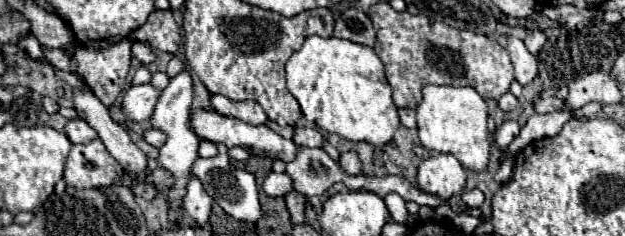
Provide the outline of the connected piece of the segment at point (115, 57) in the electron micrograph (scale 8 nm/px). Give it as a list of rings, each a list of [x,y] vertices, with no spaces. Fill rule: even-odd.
[[[123,39],[123,41],[115,43],[115,47],[107,47],[107,51],[91,51],[89,47],[79,47],[71,59],[67,59],[67,55],[61,49],[45,49],[43,47],[43,51],[45,51],[45,59],[49,63],[53,63],[57,69],[61,69],[65,73],[73,71],[73,73],[83,75],[83,79],[89,83],[89,87],[93,89],[97,99],[105,107],[111,107],[117,101],[119,93],[123,91],[123,85],[125,85],[125,79],[127,79],[127,73],[129,73],[131,45],[133,45],[131,39]]]

